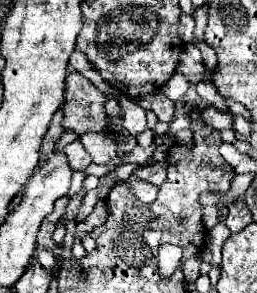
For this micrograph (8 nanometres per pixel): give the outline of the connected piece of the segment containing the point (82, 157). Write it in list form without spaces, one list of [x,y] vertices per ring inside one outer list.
[[[79,140],[67,144],[64,152],[69,156],[69,162],[73,164],[73,168],[79,172],[85,172],[87,166],[93,162],[91,154],[83,148],[83,144]]]

